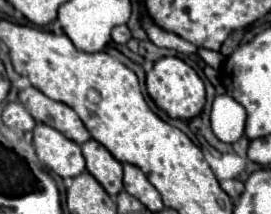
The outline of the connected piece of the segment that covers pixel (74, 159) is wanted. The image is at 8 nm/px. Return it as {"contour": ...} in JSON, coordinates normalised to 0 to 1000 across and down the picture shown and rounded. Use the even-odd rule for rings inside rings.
{"contour":[[[140,575],[125,593],[125,696],[148,752],[221,827],[280,827],[310,799],[295,678],[214,621],[185,584]]]}

